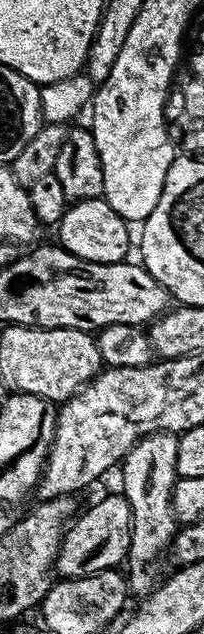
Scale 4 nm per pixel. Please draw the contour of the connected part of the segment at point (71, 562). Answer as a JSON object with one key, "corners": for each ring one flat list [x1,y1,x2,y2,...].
{"corners":[[120,492,106,494,95,506,88,507,82,515,80,514,62,535,58,558,54,562,55,571,62,578,83,578,101,570,121,567,130,553,128,500]]}

